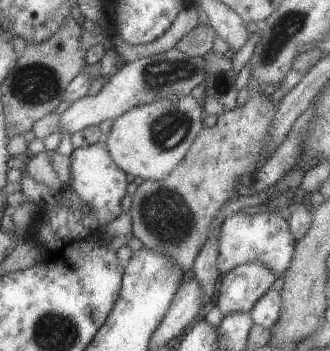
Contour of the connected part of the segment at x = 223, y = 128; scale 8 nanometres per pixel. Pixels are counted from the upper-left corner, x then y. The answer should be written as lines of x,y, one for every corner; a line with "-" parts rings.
266,95
250,96
242,107
234,107
220,114
212,127
202,127
179,164
162,180
144,180
131,195
131,233
139,239
143,247
158,252
171,260
181,273
191,270
195,257
207,241
209,224
221,204
234,197
233,189
238,184
238,175
255,172
270,155
263,151
268,139
269,123
273,119
277,105
271,105

